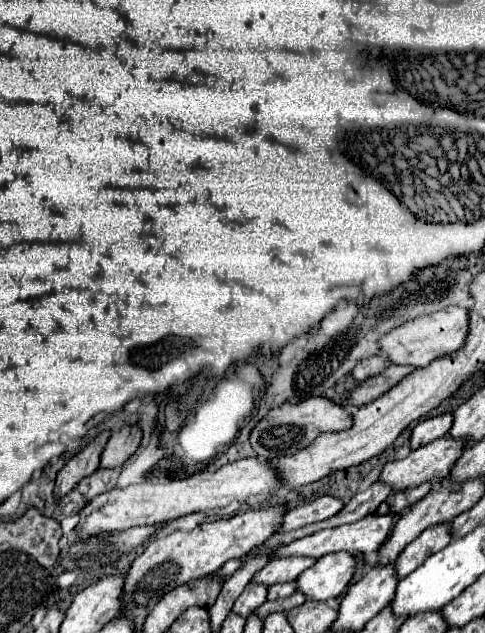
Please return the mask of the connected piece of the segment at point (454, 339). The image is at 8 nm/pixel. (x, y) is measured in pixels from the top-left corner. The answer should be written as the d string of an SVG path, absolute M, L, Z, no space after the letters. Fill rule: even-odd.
M445 307L443 311L435 311L429 315L421 315L413 321L407 321L401 327L391 329L379 339L379 349L387 353L389 363L393 365L411 365L411 367L427 367L433 359L449 355L461 347L467 337L469 317L467 309L461 307Z

